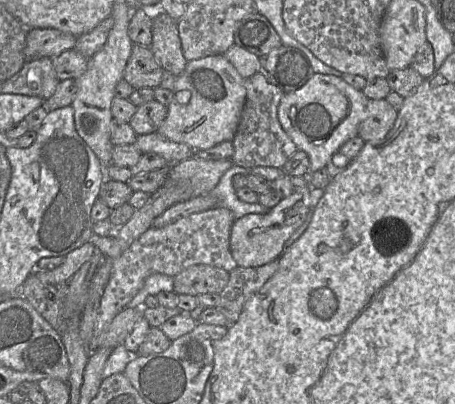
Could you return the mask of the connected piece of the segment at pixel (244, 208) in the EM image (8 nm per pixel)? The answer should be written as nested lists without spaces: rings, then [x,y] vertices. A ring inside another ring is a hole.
[[[232,165],[220,178],[217,186],[212,189],[208,194],[214,197],[216,202],[215,207],[223,207],[229,209],[235,218],[235,220],[241,218],[246,214],[252,213],[266,213],[269,209],[262,206],[260,203],[246,203],[241,201],[236,190],[232,185],[232,179],[236,174],[250,173],[249,169]]]

